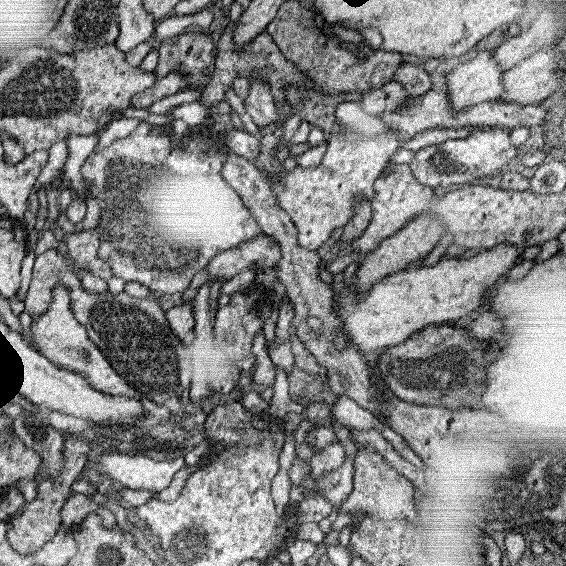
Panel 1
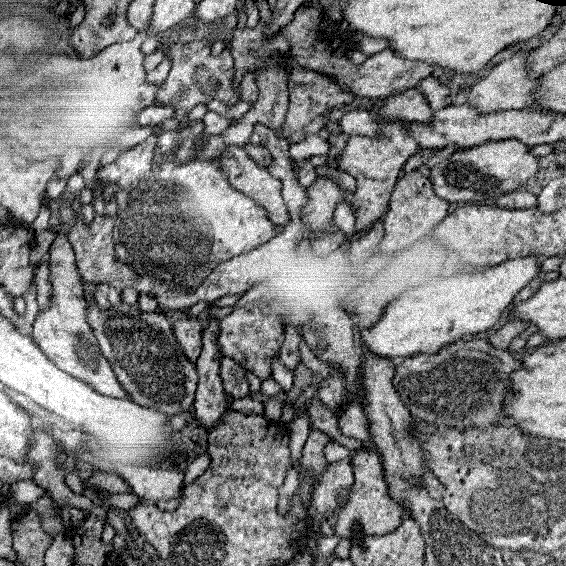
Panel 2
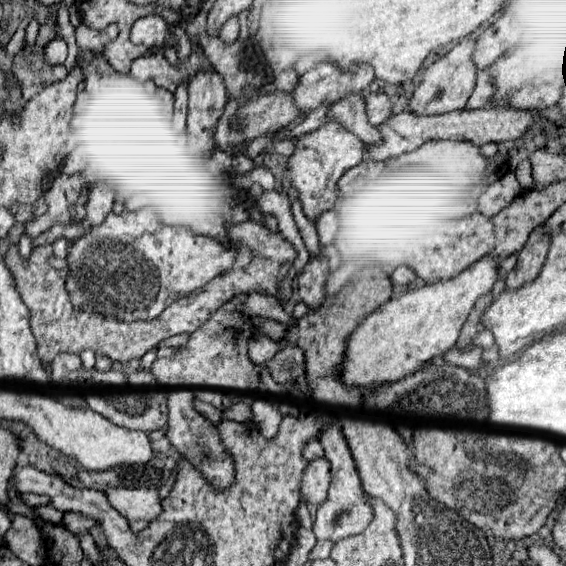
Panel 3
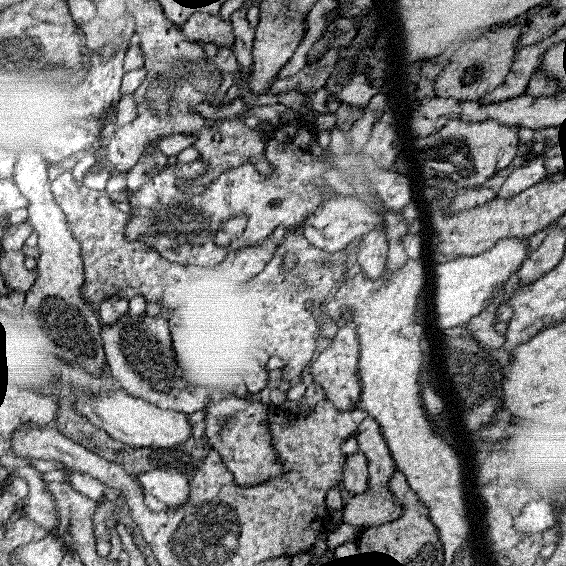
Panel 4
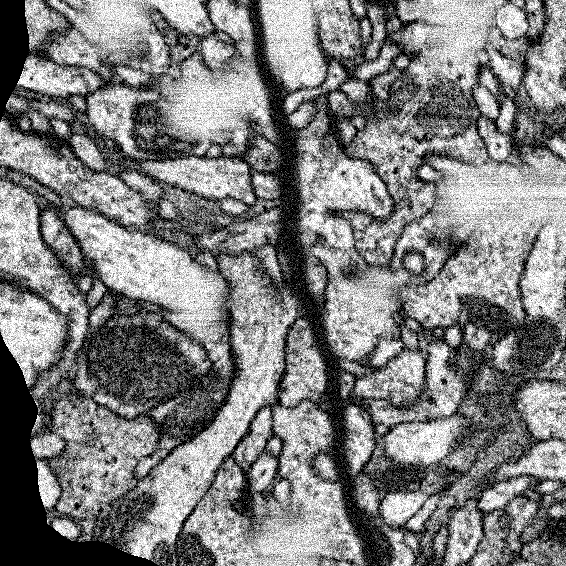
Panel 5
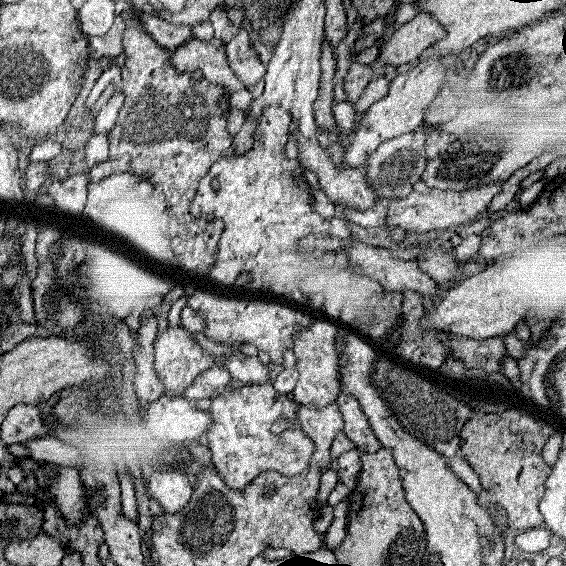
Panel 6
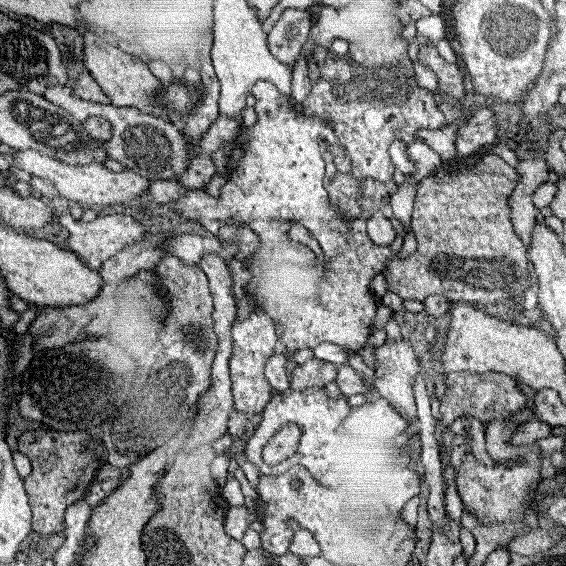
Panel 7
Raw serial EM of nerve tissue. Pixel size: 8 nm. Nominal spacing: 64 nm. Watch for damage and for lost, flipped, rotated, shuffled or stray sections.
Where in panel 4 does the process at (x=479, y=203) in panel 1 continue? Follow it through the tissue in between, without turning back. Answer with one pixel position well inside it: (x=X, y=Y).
(x=474, y=232)

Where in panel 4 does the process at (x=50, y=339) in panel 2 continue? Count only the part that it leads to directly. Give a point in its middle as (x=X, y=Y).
(x=59, y=321)

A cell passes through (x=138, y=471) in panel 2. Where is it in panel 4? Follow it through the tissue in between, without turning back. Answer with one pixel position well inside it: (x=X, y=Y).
(x=173, y=487)

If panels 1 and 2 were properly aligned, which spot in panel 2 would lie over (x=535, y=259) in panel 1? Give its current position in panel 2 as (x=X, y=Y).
(x=546, y=275)

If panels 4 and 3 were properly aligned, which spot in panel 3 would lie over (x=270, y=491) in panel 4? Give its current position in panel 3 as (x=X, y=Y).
(x=242, y=505)

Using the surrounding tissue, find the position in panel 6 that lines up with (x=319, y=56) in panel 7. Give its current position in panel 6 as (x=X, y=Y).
(x=217, y=89)

